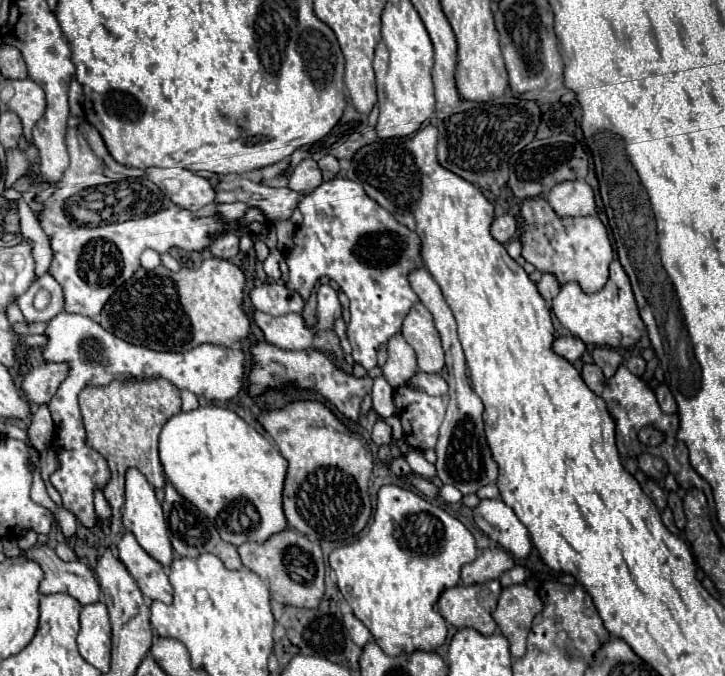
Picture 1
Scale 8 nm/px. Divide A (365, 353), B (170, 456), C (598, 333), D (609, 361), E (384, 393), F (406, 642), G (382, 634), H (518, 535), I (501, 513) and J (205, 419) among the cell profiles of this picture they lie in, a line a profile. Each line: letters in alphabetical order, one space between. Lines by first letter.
A
B J
C
D
E
F G
H I

